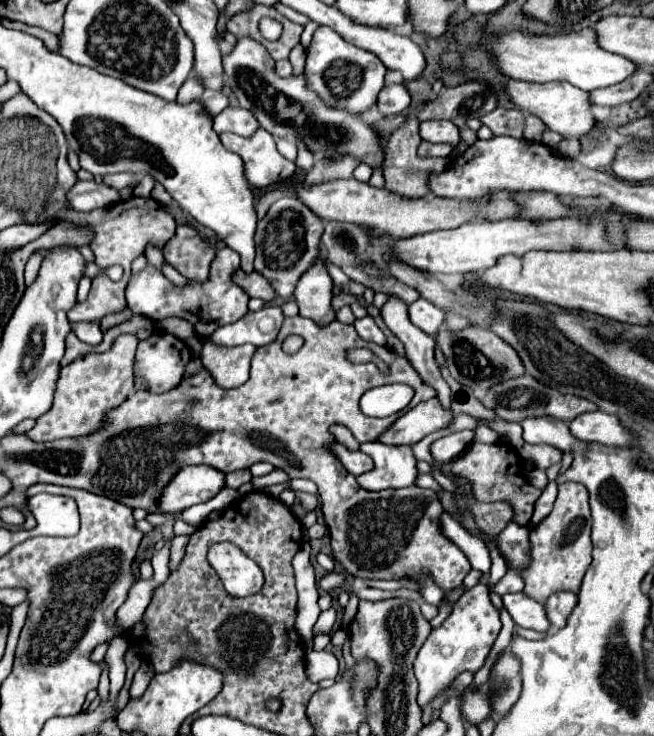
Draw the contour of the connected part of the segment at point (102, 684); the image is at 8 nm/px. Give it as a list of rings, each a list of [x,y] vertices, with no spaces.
[[[104,660],[100,662],[100,666],[102,668],[102,674],[98,685],[98,694],[100,694],[100,700],[102,700],[102,702],[106,702],[106,700],[108,700],[110,686],[108,667]]]

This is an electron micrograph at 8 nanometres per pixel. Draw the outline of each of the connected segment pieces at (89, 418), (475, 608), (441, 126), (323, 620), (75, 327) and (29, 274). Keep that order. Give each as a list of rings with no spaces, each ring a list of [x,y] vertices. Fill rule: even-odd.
[[[120,334],[112,348],[102,354],[84,354],[60,370],[60,380],[50,412],[38,418],[36,426],[28,432],[34,442],[50,442],[58,438],[84,436],[98,428],[104,416],[120,406],[132,394],[132,360],[138,346],[136,334]]]
[[[476,584],[474,588],[470,588],[454,604],[452,610],[454,612],[450,612],[450,618],[446,618],[440,628],[430,632],[428,640],[424,642],[424,646],[420,648],[420,652],[416,656],[414,670],[416,670],[416,678],[420,682],[420,694],[418,694],[420,706],[426,706],[434,696],[438,696],[446,686],[450,686],[450,682],[460,672],[466,672],[466,670],[478,672],[502,628],[498,610],[492,606],[488,588],[482,584]]]
[[[428,120],[420,124],[420,136],[428,142],[434,144],[444,144],[448,142],[450,146],[458,146],[460,144],[460,128],[454,126],[454,122],[448,120]]]
[[[334,608],[322,612],[320,618],[318,618],[318,622],[314,624],[314,630],[312,630],[314,636],[316,636],[316,634],[330,634],[334,622],[336,622],[336,612],[334,612]]]
[[[78,322],[78,324],[70,324],[72,332],[86,344],[100,344],[102,342],[102,330],[100,330],[100,322]]]
[[[35,251],[28,259],[24,269],[24,279],[26,286],[31,285],[35,281],[42,259],[43,257],[39,251]]]

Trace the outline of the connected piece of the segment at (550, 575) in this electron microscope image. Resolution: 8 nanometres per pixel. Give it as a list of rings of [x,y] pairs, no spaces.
[[[564,482],[558,486],[558,498],[554,502],[552,512],[544,518],[536,528],[530,530],[530,564],[520,570],[522,580],[526,582],[524,594],[544,604],[550,594],[568,590],[578,592],[584,572],[590,566],[590,506],[588,506],[588,490],[576,482]]]

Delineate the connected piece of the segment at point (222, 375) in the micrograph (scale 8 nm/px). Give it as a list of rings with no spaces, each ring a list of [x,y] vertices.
[[[204,340],[202,344],[202,366],[212,374],[216,384],[224,388],[236,388],[248,380],[250,360],[256,352],[256,346],[236,346],[236,348],[222,348]]]

